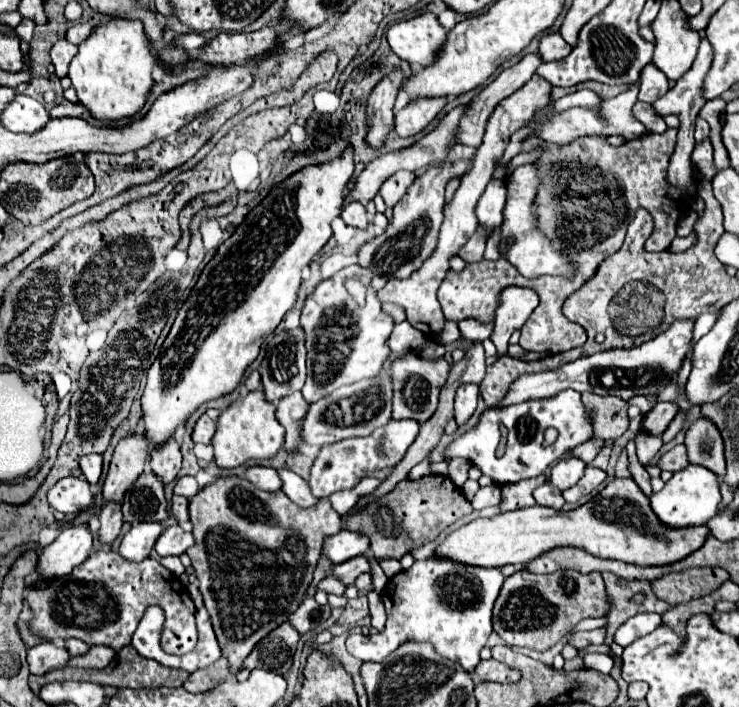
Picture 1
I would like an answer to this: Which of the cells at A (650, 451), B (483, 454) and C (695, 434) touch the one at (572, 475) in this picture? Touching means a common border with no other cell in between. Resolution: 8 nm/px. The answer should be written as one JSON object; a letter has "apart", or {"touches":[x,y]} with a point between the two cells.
{"A":"apart","B":{"touches":[559,459]},"C":"apart"}

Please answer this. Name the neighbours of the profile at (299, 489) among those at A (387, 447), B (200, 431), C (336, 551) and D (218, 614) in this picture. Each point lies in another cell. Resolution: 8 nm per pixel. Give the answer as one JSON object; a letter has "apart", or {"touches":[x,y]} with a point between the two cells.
{"A":{"touches":[311,491]},"B":"apart","C":"apart","D":{"touches":[296,503]}}

